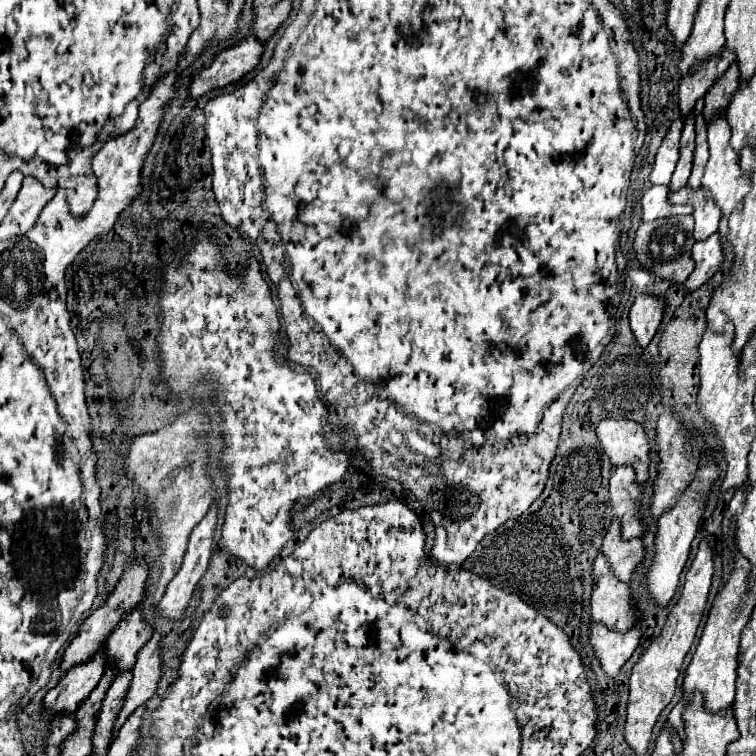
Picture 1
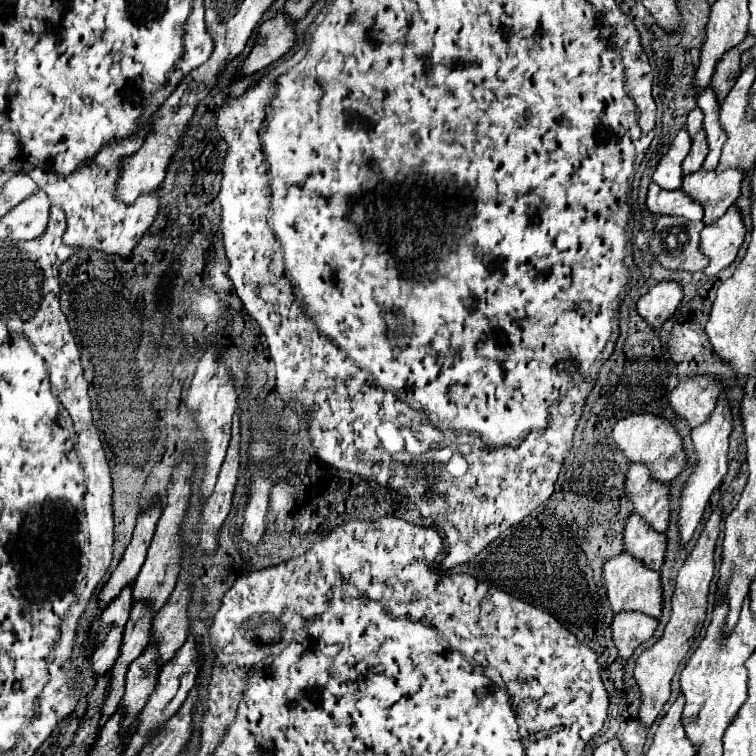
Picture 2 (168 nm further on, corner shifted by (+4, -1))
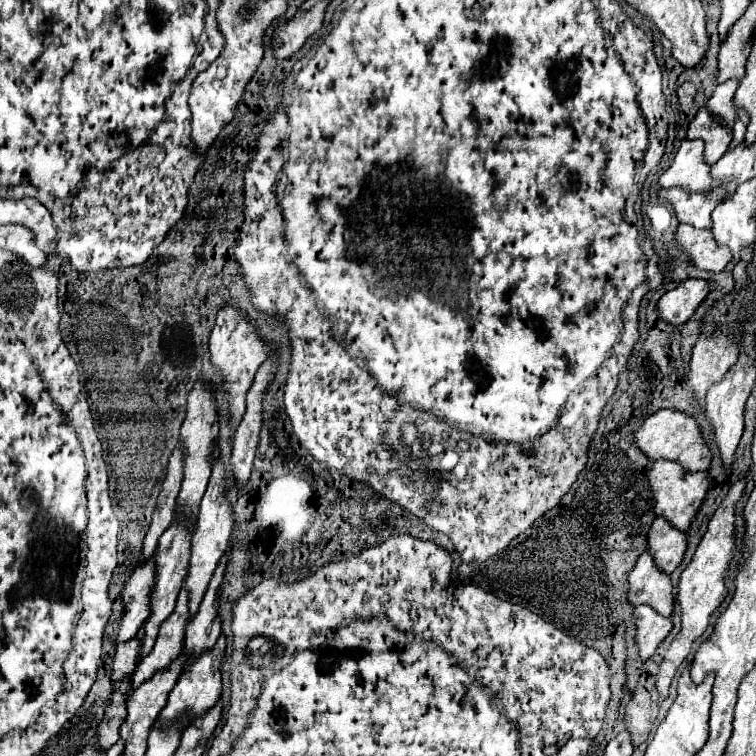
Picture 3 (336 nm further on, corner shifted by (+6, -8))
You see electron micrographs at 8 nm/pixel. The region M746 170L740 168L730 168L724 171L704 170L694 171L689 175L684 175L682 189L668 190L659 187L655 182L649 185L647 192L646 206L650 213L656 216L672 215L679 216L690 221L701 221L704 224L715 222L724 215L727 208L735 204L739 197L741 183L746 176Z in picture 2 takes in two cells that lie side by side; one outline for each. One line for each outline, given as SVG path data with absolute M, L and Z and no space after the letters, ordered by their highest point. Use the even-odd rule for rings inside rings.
M701 166L700 171L684 175L682 190L703 205L704 224L719 220L735 204L746 172L740 168L708 171Z
M655 182L649 185L646 206L650 213L656 216L672 215L679 216L690 221L704 219L703 205L695 201L682 189L668 190L659 187Z

